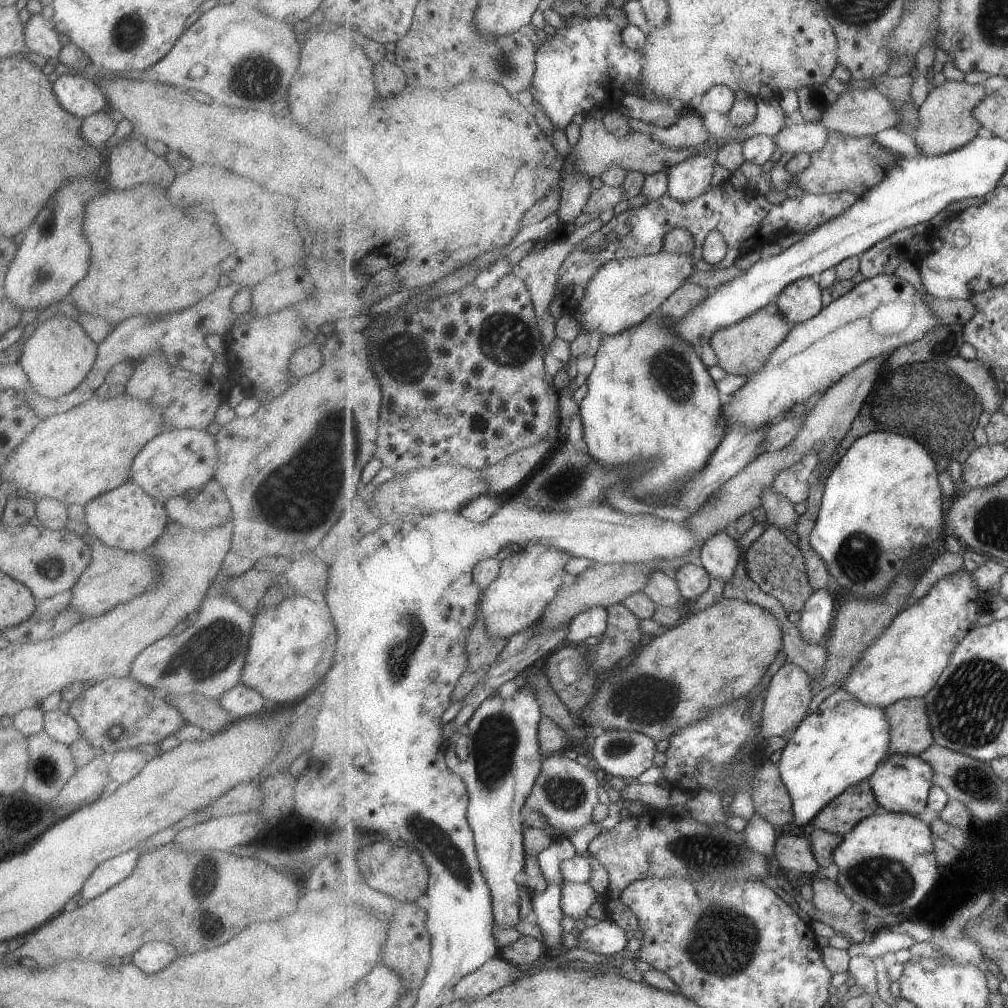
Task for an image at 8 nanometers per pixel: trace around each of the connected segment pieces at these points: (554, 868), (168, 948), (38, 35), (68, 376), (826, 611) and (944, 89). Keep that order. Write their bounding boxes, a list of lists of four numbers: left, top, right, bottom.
[[539,836,578,884],[131,941,177,974],[23,13,61,59],[18,314,97,399],[799,589,835,644],[914,80,987,155]]

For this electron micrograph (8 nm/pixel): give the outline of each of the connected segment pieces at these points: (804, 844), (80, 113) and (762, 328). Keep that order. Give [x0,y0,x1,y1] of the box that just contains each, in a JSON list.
[[773,835,820,874],[51,75,106,119],[710,308,796,376]]

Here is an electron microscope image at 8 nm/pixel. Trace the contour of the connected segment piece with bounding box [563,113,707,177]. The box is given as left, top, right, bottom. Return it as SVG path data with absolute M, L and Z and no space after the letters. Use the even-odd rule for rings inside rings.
M589 113L588 115L585 115L584 121L581 124L581 133L577 145L574 147L570 157L565 159L566 165L564 166L563 175L575 170L575 160L577 160L577 170L579 170L579 172L587 172L590 177L595 175L600 176L607 168L613 168L613 166L621 166L621 168L625 168L625 170L642 171L645 176L647 176L657 172L668 171L672 166L675 166L688 158L701 156L701 154L697 154L697 150L703 150L705 144L707 144L707 141L703 142L703 144L697 144L697 146L691 146L691 148L671 150L671 148L659 144L651 134L644 134L637 130L631 134L617 137L605 126L604 119L601 115L591 116Z

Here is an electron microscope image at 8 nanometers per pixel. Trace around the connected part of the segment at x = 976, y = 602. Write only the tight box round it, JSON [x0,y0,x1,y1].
[843,568,993,709]

